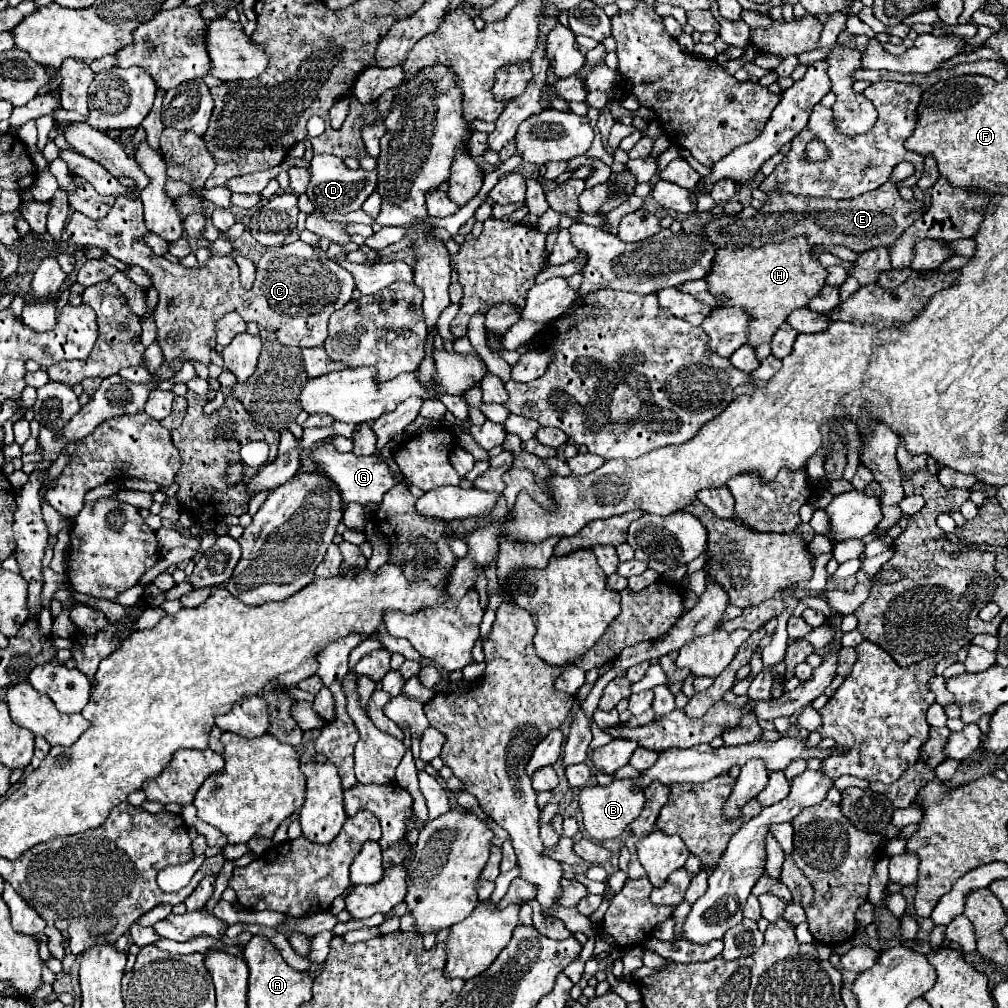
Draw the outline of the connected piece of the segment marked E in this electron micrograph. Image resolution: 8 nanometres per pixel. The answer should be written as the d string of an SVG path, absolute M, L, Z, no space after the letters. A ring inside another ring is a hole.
M902 162L893 169L889 183L883 183L875 191L869 191L865 195L853 197L853 199L819 199L819 197L801 197L793 193L779 193L771 191L767 193L769 201L763 203L761 209L747 207L739 211L737 215L721 215L715 217L705 229L707 239L717 243L717 247L723 245L747 245L747 247L759 247L767 243L785 241L797 235L805 235L809 243L813 245L843 245L853 249L855 253L863 253L877 247L889 247L893 245L907 227L911 227L923 213L925 203L921 199L903 201L896 183L909 177L915 172L914 166L909 162Z

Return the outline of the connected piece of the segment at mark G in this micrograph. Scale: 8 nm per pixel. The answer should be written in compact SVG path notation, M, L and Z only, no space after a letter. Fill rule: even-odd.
M331 443L317 447L315 451L311 449L303 449L301 453L301 465L307 469L321 469L329 475L329 479L333 479L333 483L339 485L341 497L345 503L381 503L383 495L399 485L399 483L407 483L407 477L403 473L393 473L391 467L385 463L385 459L371 455L371 457L357 457L353 453L339 453Z

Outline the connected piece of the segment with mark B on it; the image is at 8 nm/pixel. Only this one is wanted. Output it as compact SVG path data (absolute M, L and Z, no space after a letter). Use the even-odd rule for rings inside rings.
M615 779L609 785L587 785L579 789L579 809L583 815L583 827L591 841L607 841L619 837L639 815L645 805L645 795L635 787L633 779Z

